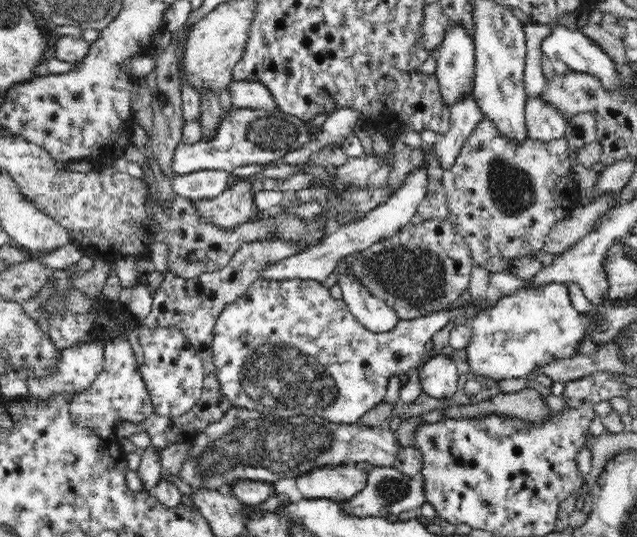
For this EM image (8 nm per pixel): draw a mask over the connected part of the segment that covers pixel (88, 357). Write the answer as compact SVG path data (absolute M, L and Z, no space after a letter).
M90 340L61 350L60 372L54 378L37 381L27 374L29 398L49 401L58 393L80 394L98 378L104 366L104 342Z

